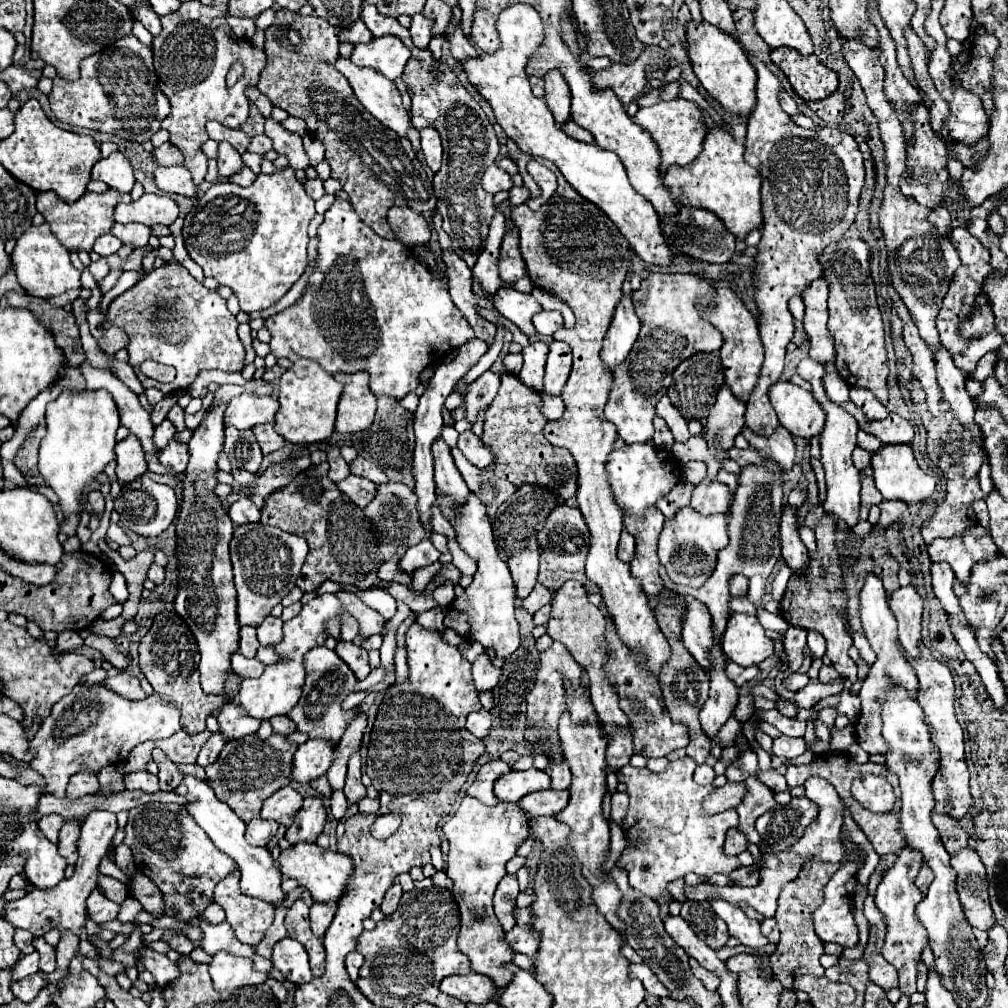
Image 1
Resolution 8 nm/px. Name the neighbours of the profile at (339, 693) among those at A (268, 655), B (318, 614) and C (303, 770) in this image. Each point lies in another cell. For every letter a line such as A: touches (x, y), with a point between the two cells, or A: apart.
A: apart
B: touches (304, 677)
C: touches (322, 739)

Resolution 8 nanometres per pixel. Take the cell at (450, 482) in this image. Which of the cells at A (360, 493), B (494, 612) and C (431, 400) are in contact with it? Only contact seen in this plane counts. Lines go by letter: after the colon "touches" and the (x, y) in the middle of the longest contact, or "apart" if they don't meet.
A: apart
B: touches (452, 505)
C: touches (432, 466)

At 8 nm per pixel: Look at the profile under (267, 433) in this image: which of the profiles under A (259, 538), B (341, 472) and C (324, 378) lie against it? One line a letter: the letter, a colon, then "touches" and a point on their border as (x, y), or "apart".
A: apart
B: apart
C: touches (279, 432)

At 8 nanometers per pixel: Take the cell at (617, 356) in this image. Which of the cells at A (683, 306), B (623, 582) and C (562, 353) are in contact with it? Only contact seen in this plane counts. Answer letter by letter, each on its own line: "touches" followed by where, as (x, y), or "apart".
A: touches (637, 336)
B: touches (605, 336)
C: apart

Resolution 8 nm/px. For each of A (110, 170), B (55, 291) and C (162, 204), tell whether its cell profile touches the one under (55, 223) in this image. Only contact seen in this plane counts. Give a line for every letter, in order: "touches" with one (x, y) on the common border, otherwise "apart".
A: touches (119, 190)
B: touches (56, 237)
C: touches (116, 205)

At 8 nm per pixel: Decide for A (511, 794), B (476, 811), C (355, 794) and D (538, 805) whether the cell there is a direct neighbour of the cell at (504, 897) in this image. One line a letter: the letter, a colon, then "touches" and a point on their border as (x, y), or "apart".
A: apart
B: touches (492, 905)
C: apart
D: apart

